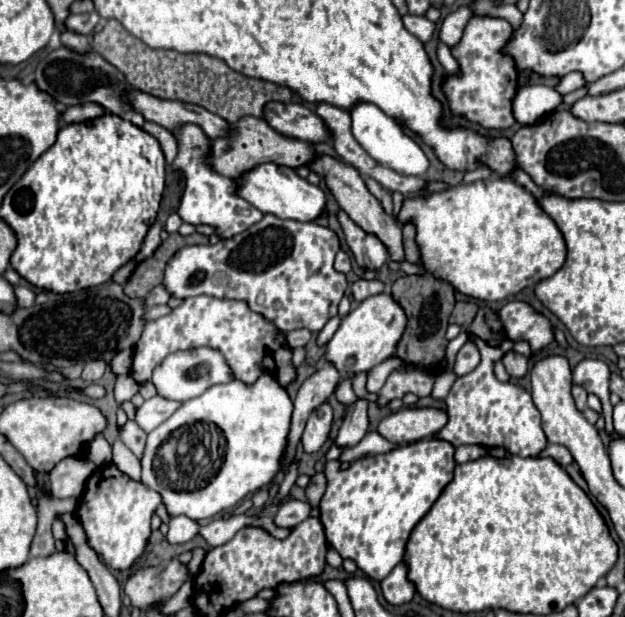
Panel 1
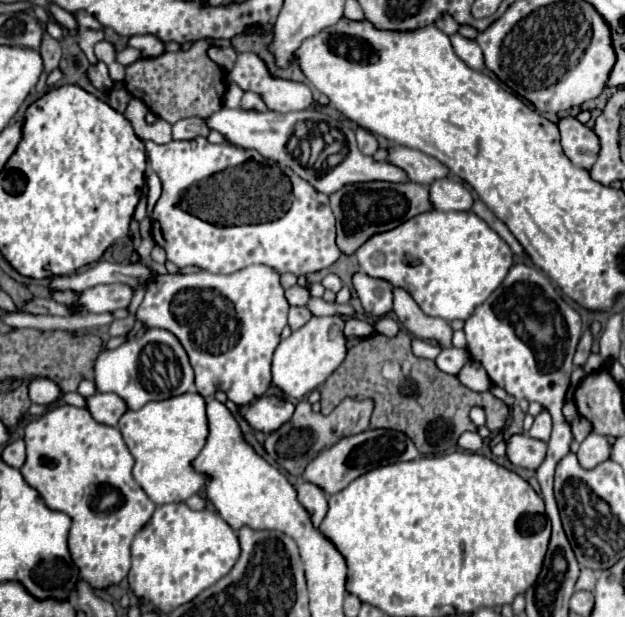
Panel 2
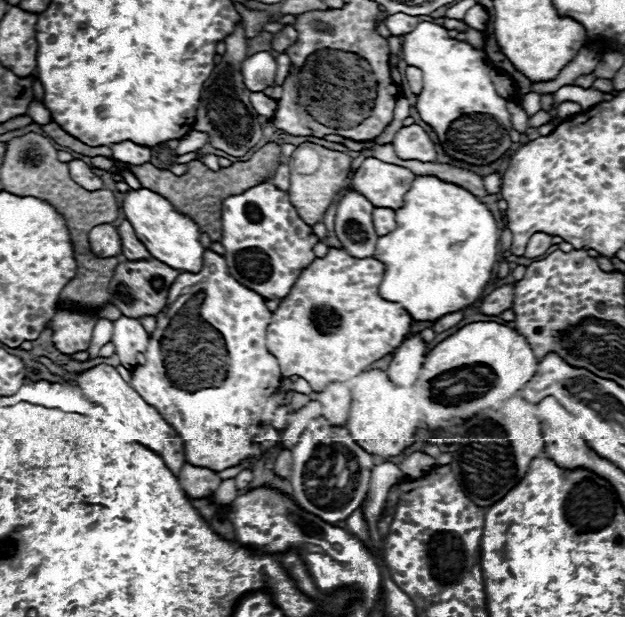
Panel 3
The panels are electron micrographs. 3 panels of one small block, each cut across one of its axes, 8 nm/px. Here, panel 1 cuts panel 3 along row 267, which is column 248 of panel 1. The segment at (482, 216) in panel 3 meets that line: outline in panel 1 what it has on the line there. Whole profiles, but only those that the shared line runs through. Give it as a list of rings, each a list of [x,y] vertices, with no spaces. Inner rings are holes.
[[[270,372],[260,374],[254,384],[244,384],[242,380],[216,384],[204,394],[182,402],[182,406],[166,422],[148,434],[142,458],[142,482],[162,494],[170,516],[184,514],[192,520],[214,518],[222,510],[234,508],[248,494],[258,492],[274,480],[284,464],[290,424],[292,400],[286,388]]]

